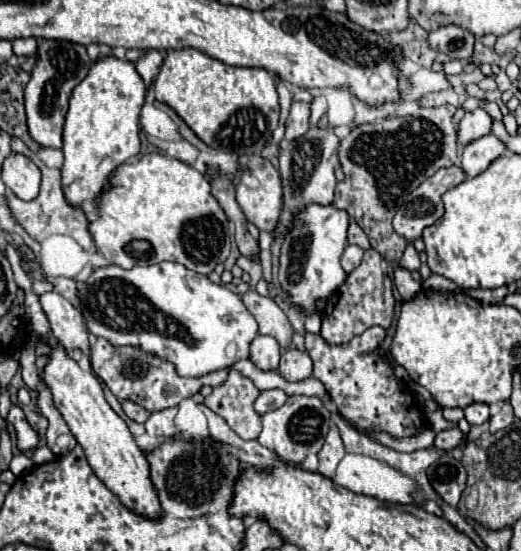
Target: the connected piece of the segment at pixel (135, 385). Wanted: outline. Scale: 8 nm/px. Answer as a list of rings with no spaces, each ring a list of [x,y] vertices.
[[[98,339],[96,345],[92,347],[92,369],[120,401],[130,399],[130,401],[136,401],[136,403],[144,403],[142,399],[148,397],[148,401],[150,401],[148,409],[150,409],[150,405],[154,407],[150,411],[174,407],[182,399],[198,393],[202,385],[218,387],[220,383],[224,383],[226,373],[228,373],[228,369],[222,369],[222,371],[216,371],[216,373],[208,373],[204,377],[180,377],[172,363],[162,361],[162,359],[150,355],[150,353],[144,353],[142,349],[114,347],[106,339]]]

